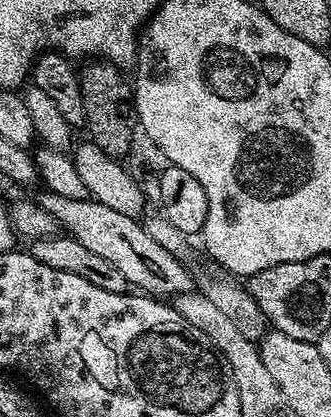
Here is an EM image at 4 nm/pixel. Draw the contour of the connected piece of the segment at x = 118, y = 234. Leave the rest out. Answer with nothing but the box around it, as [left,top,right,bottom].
[37,189,193,297]

